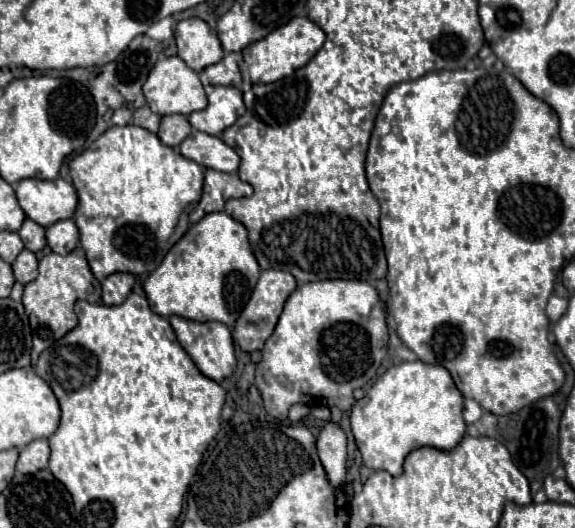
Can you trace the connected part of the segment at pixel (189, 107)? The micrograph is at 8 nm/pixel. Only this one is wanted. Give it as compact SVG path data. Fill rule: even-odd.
M166 57L154 65L144 83L144 97L146 105L158 115L172 115L172 113L190 115L206 107L206 93L198 75L180 57Z

